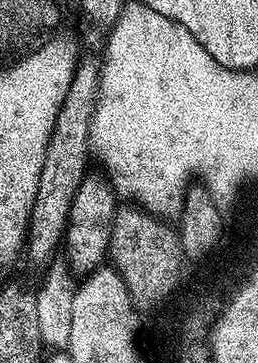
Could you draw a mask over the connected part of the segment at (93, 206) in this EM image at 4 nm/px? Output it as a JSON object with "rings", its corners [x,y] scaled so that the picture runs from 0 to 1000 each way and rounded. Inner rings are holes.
{"rings":[[[333,479],[314,493],[267,570],[267,601],[252,612],[244,658],[244,705],[287,752],[341,755],[411,725],[434,617],[446,612],[457,576],[461,543],[403,482]]]}

